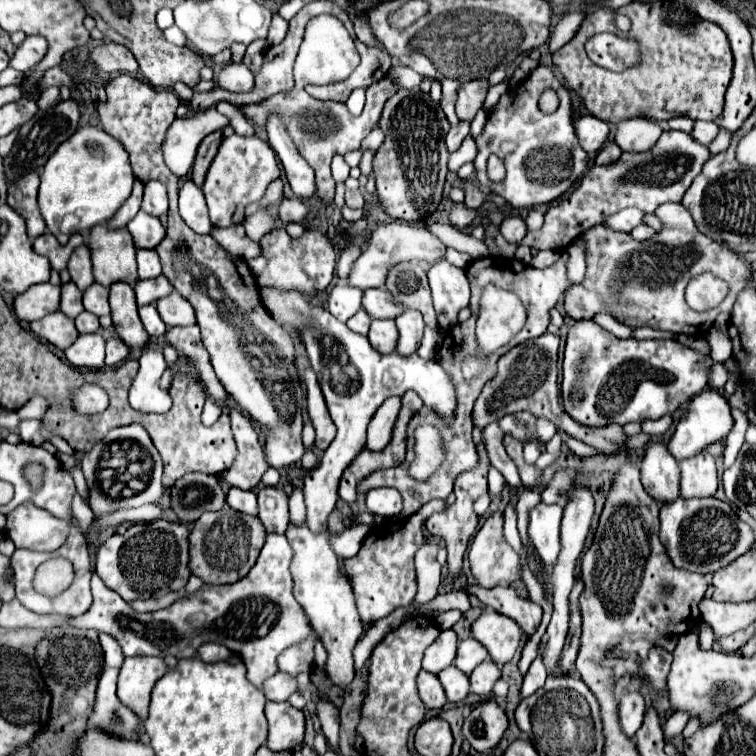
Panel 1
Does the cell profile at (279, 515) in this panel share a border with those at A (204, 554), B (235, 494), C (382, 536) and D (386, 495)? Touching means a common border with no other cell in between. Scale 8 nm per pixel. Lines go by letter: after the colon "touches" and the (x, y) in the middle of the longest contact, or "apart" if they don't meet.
A: touches (262, 523)
B: touches (257, 502)
C: apart
D: apart

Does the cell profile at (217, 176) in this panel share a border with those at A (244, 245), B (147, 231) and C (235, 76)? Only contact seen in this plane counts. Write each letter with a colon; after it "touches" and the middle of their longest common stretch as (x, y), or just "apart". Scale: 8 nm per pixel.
A: touches (229, 225)
B: apart
C: apart

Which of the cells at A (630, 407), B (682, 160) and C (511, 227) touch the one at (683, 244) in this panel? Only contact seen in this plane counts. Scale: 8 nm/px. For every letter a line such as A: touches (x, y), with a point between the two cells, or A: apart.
A: touches (582, 319)
B: touches (665, 203)
C: apart

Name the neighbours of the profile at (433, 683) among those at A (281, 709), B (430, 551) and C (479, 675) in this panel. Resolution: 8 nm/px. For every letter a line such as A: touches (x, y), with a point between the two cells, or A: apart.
A: apart
B: apart
C: apart

